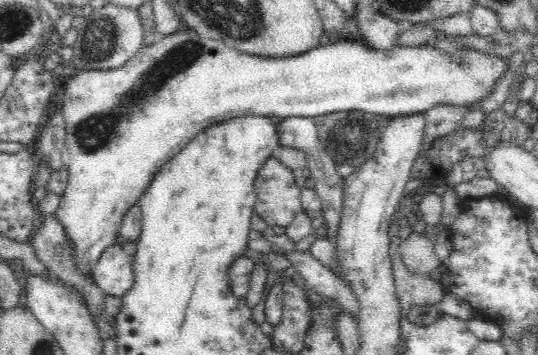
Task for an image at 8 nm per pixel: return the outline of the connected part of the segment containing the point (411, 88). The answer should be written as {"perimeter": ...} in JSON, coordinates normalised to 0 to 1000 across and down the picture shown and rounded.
{"perimeter":[[[336,85],[318,99],[294,104],[284,121],[270,124],[229,189],[214,194],[188,194],[147,200],[139,211],[123,223],[123,251],[117,276],[117,324],[123,346],[125,372],[125,425],[128,513],[119,549],[112,552],[112,577],[102,606],[125,654],[125,670],[132,676],[138,696],[138,727],[147,763],[158,775],[171,775],[169,758],[184,718],[195,710],[199,696],[217,685],[225,623],[230,606],[247,577],[258,569],[273,527],[283,515],[284,499],[297,473],[312,459],[329,428],[335,428],[364,380],[370,380],[383,358],[411,346],[413,341],[433,335],[457,324],[483,324],[511,330],[589,330],[628,313],[673,313],[678,318],[701,321],[706,332],[725,332],[732,327],[760,324],[760,318],[786,318],[809,290],[836,290],[838,296],[888,299],[916,251],[920,228],[935,211],[942,194],[946,163],[931,163],[913,152],[898,152],[887,141],[864,141],[859,149],[855,175],[838,169],[831,152],[816,146],[794,130],[749,132],[738,130],[723,144],[697,144],[677,127],[671,113],[617,115],[602,132],[589,130],[559,149],[559,155],[522,158],[522,161],[489,161],[487,155],[467,155],[459,146],[444,144],[429,127],[414,121],[411,113],[388,110],[370,99],[362,85]]]}

